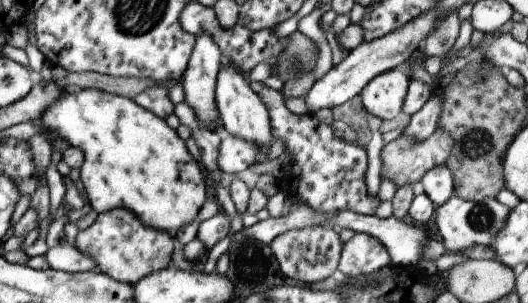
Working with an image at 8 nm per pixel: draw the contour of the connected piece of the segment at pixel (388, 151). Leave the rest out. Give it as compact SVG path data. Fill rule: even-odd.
M435 129L431 136L423 141L413 141L411 137L399 135L391 142L384 144L379 151L379 159L381 159L381 169L379 169L380 179L387 179L391 185L395 185L395 189L403 185L411 185L421 181L421 177L435 165L444 164L445 159L451 151L451 137L447 135L447 131Z

